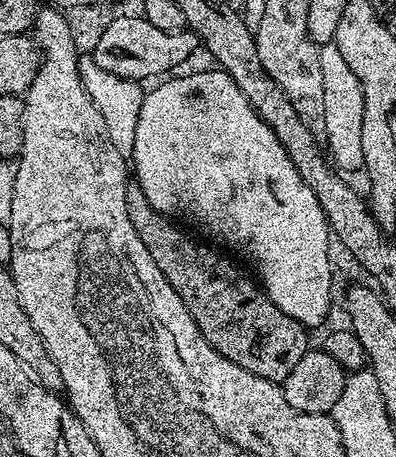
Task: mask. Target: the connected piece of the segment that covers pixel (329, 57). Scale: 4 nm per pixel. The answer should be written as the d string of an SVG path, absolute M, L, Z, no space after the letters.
M326 44L320 50L322 71L324 72L324 139L328 158L339 171L363 169L364 143L360 140L360 132L364 132L364 92L360 88L360 80L356 80L356 72L348 68L344 56L340 56L337 44Z

